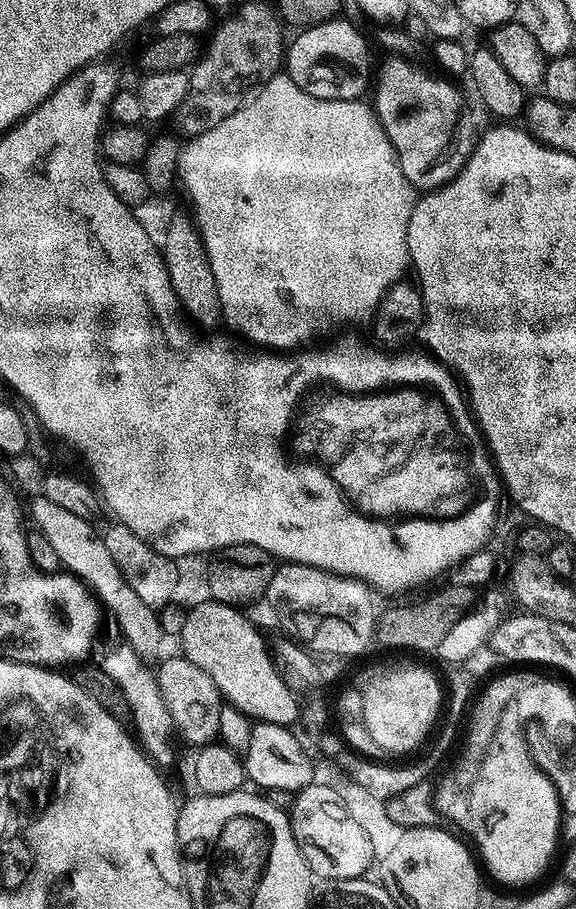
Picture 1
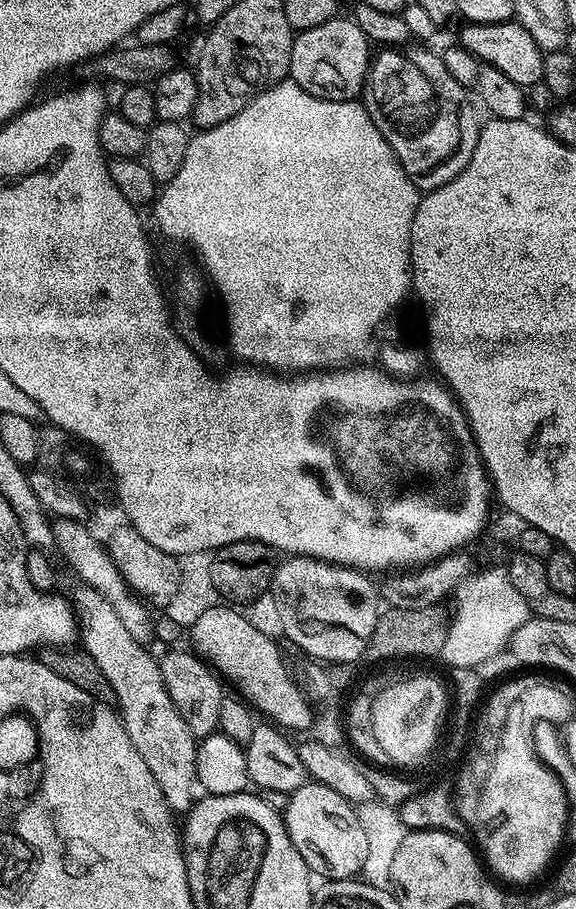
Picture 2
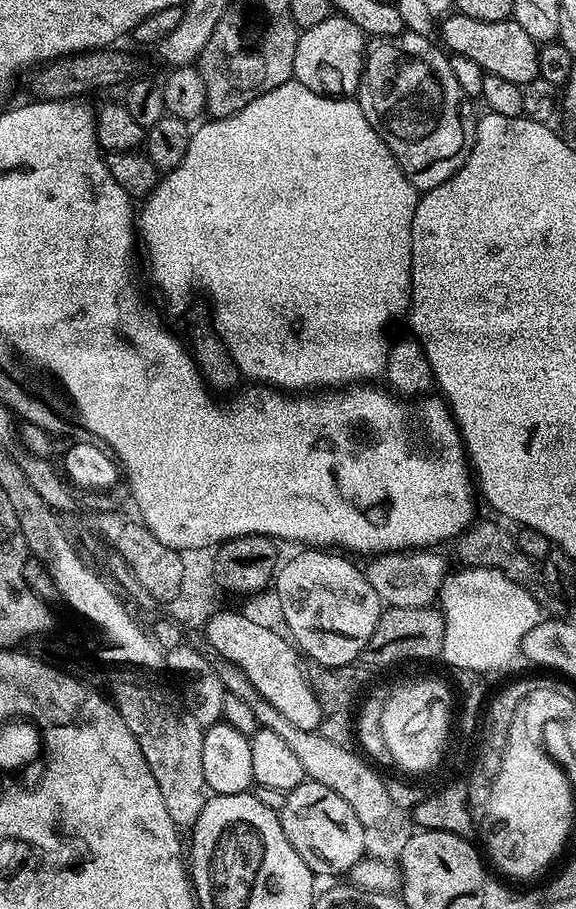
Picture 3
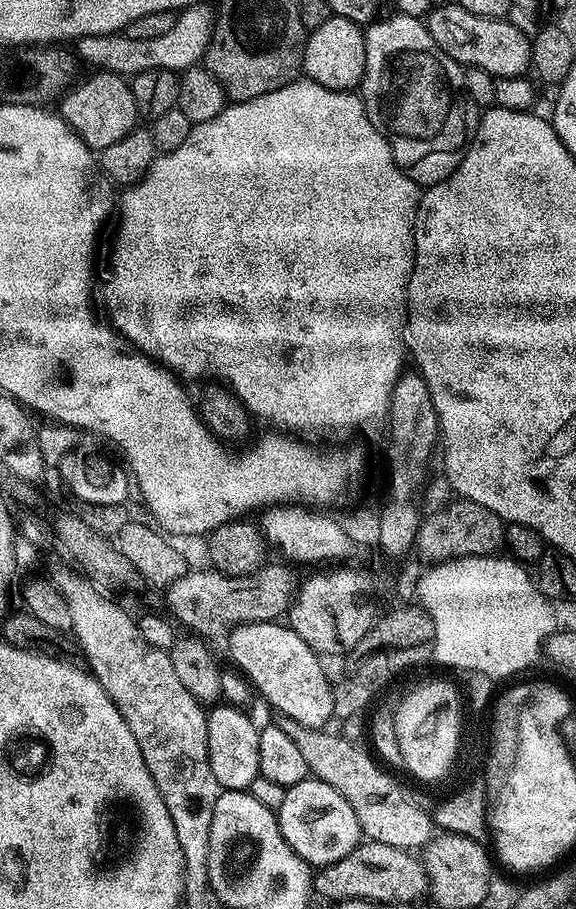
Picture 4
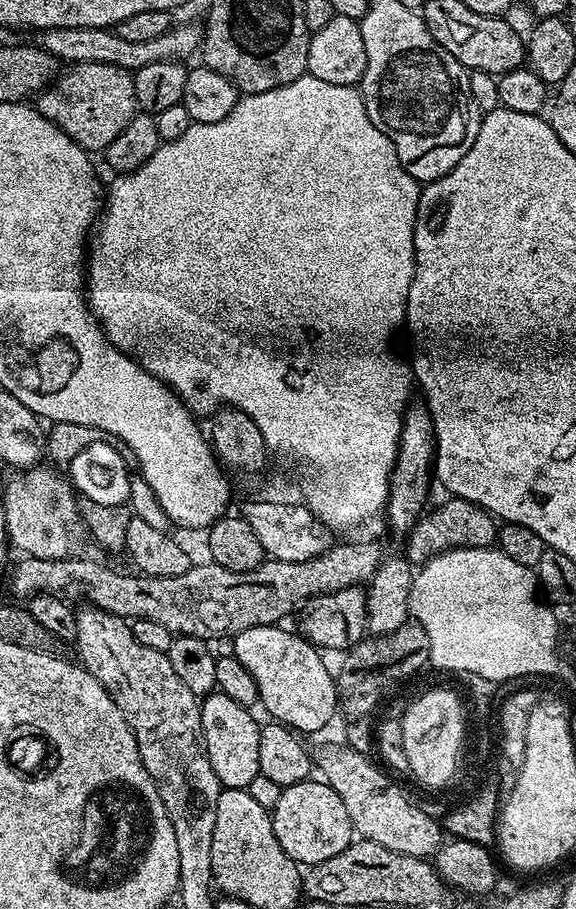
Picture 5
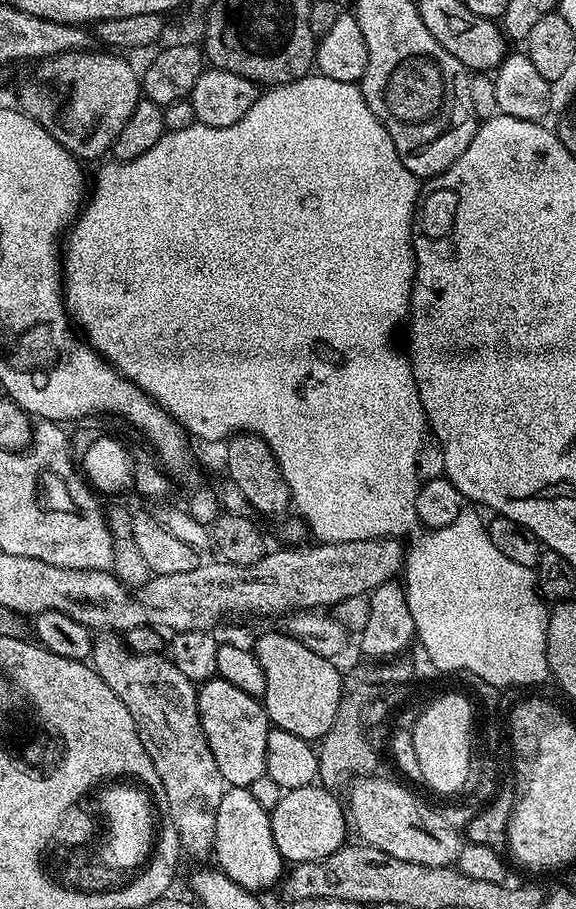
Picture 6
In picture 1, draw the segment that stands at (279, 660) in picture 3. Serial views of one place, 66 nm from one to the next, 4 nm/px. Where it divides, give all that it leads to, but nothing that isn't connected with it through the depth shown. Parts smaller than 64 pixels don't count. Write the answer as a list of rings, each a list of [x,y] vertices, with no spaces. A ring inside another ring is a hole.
[[[211,598],[205,599],[205,601],[205,604],[200,604],[196,609],[191,609],[191,611],[188,612],[186,626],[182,626],[182,630],[180,631],[179,651],[182,653],[184,659],[194,662],[194,666],[198,666],[198,670],[202,670],[203,673],[208,674],[210,676],[210,682],[214,682],[214,686],[218,686],[221,697],[223,697],[231,707],[236,708],[242,714],[246,714],[249,720],[259,722],[261,724],[282,724],[285,726],[295,725],[299,715],[297,695],[287,688],[286,682],[283,681],[273,661],[273,653],[270,651],[268,644],[264,645],[264,640],[260,637],[259,630],[243,616],[245,613],[241,611],[241,609],[232,608],[228,604],[220,604],[217,600],[213,600]]]

